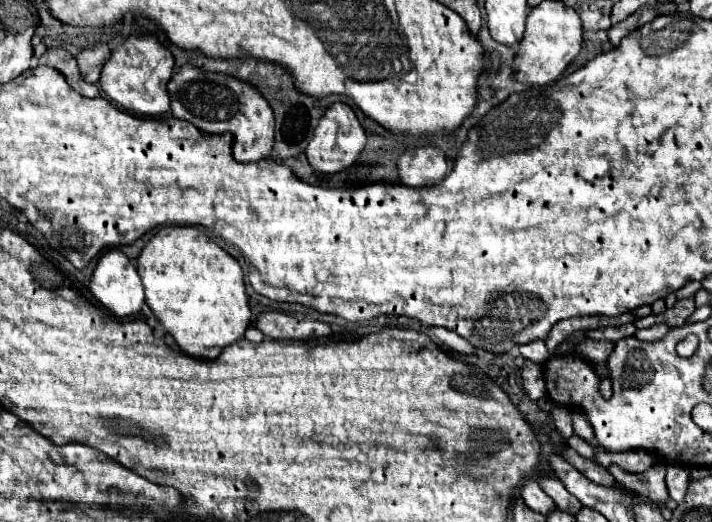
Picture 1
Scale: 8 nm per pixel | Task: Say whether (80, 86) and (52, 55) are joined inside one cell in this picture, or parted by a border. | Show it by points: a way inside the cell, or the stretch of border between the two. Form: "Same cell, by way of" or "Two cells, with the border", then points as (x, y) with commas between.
Same cell, by way of (73, 80)

